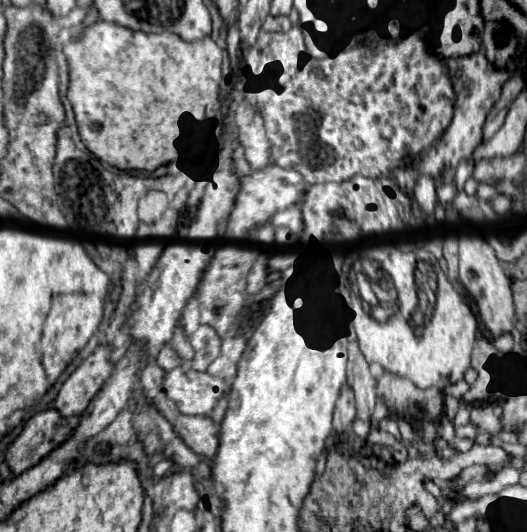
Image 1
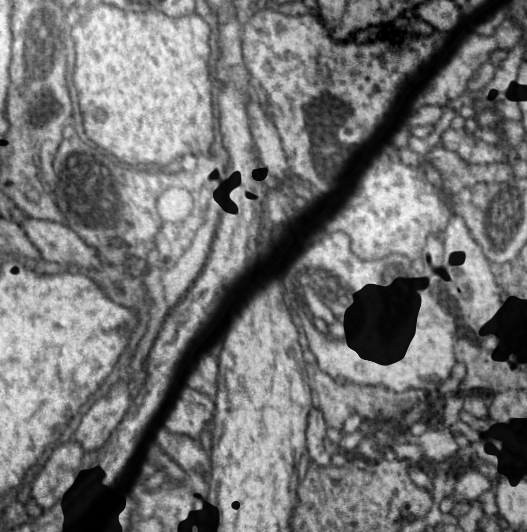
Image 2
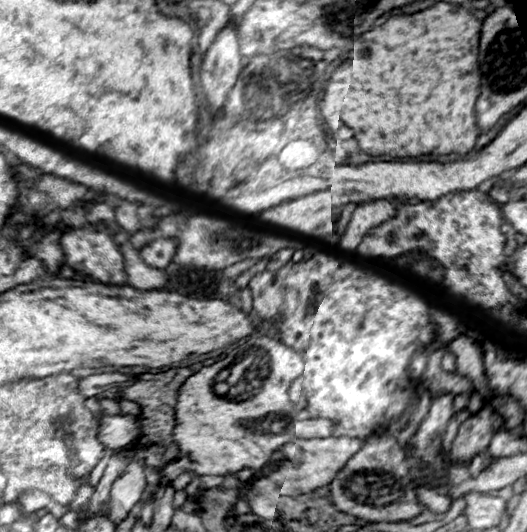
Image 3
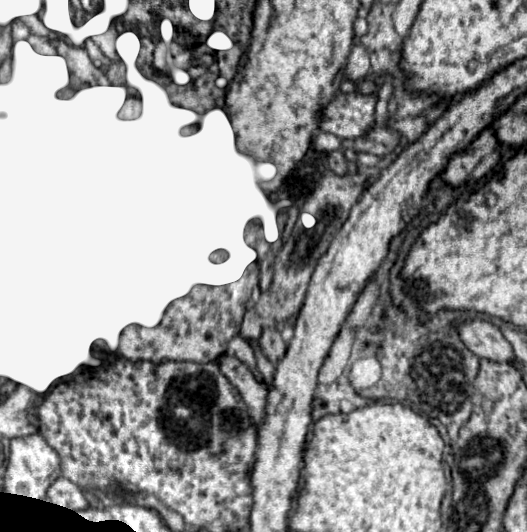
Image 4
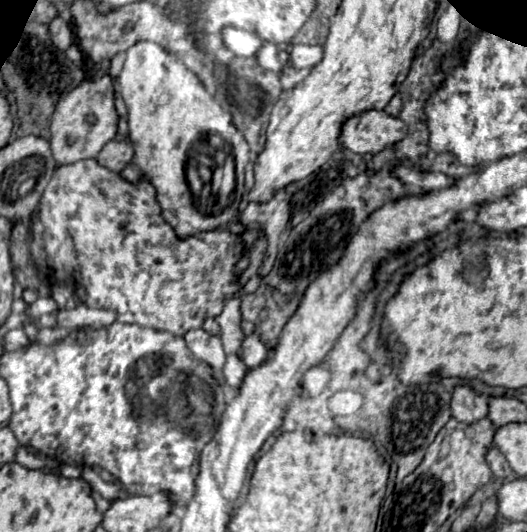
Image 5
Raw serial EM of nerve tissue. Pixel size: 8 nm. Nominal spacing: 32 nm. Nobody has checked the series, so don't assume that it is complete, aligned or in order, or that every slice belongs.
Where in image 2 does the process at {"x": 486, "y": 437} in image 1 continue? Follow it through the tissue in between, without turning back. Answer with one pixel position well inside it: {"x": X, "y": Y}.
{"x": 474, "y": 406}

